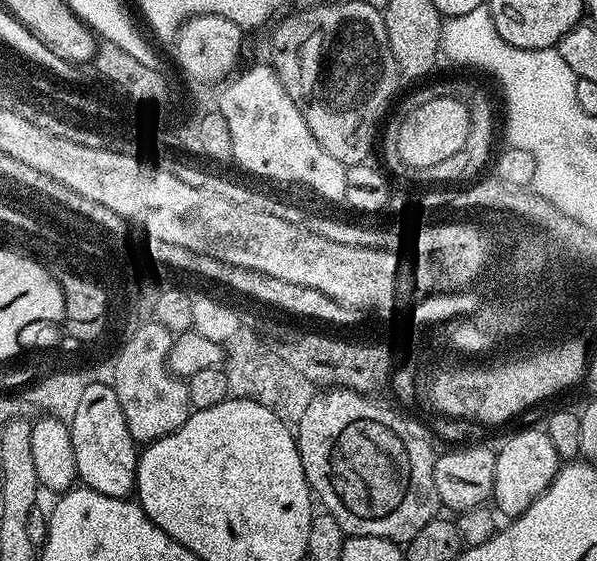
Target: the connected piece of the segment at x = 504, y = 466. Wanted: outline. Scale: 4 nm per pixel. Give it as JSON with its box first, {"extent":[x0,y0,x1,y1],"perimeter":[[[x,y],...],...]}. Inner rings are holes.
{"extent":[492,428,563,516],"perimeter":[[[541,428],[521,430],[518,434],[511,435],[502,444],[501,450],[496,451],[496,455],[492,501],[497,502],[496,509],[502,515],[505,513],[509,514],[508,516],[527,512],[527,508],[535,504],[540,494],[549,489],[563,462],[563,459],[555,452],[555,444],[551,444],[551,440]]]}

